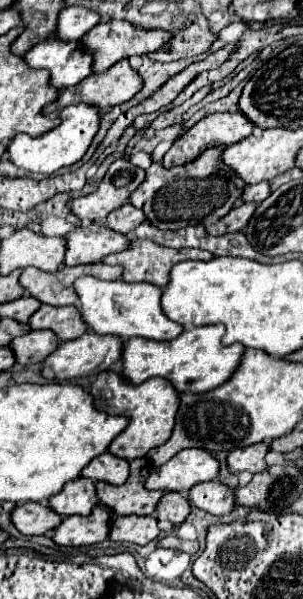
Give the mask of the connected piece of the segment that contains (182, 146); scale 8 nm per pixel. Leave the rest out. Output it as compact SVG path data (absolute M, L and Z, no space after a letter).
M242 112L210 114L202 118L196 126L186 130L172 148L164 154L164 166L172 168L178 164L192 162L202 150L218 144L234 144L252 134L256 126Z

